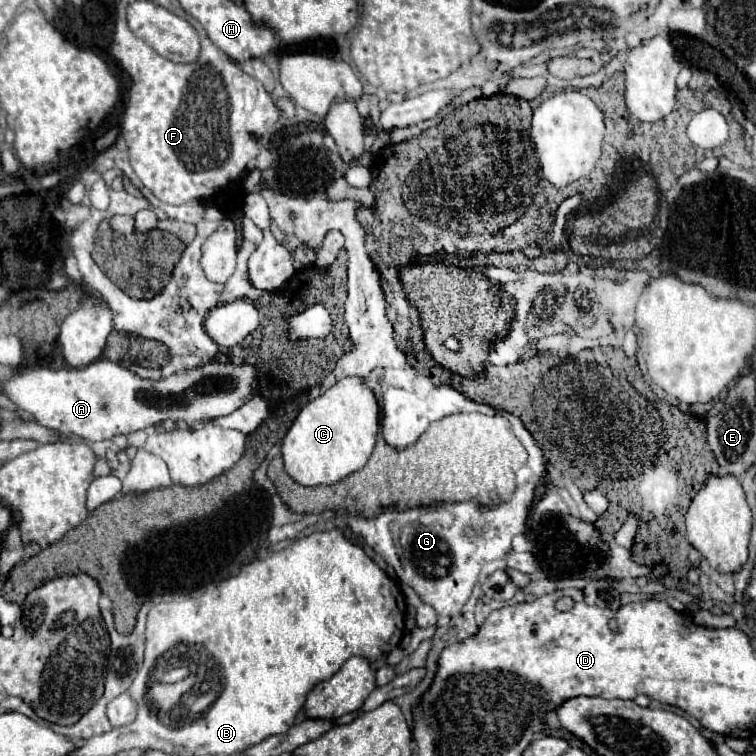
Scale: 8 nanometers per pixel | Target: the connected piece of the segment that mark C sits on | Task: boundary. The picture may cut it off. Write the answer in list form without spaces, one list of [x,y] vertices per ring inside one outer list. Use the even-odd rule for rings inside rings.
[[[342,378],[322,396],[308,402],[282,440],[282,460],[288,476],[302,486],[330,486],[360,470],[376,444],[378,402],[362,378]]]

